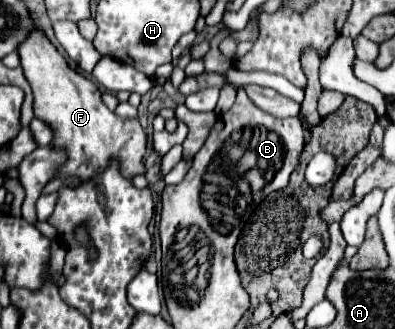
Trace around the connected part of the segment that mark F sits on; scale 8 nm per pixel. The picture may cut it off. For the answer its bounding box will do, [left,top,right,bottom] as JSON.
[19,31,147,181]

